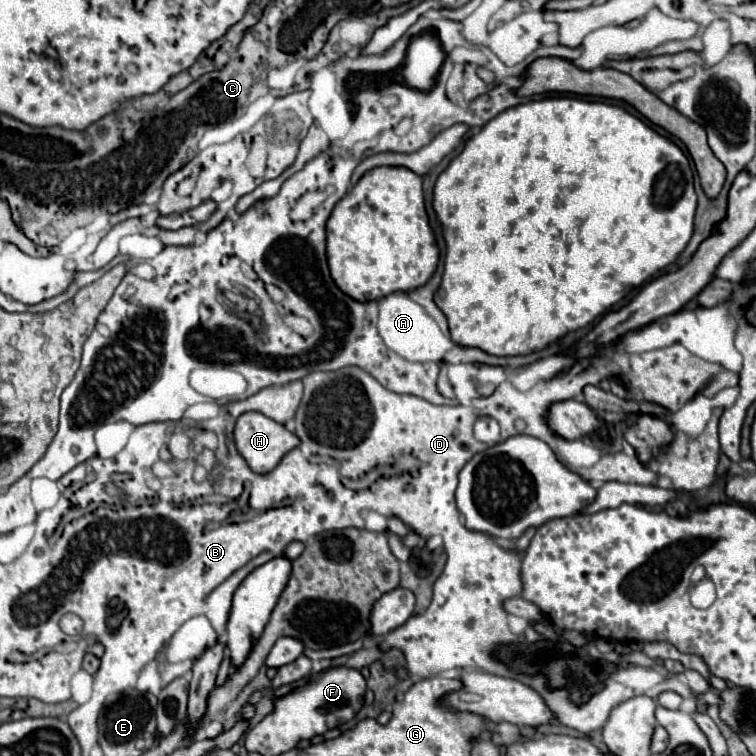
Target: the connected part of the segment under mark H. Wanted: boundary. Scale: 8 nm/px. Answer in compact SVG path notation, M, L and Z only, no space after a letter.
M245 412L245 414L241 414L237 418L237 422L235 422L233 436L235 436L235 446L237 446L239 454L245 458L249 468L253 472L257 472L257 474L271 472L279 464L279 460L299 444L299 438L293 432L289 432L283 424L263 416L261 412Z

